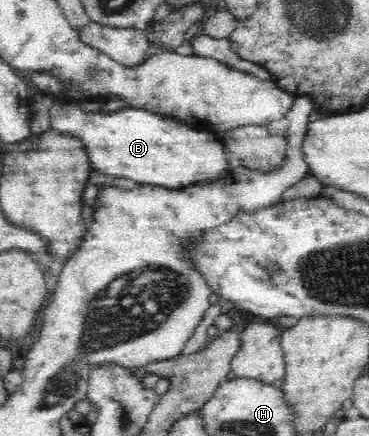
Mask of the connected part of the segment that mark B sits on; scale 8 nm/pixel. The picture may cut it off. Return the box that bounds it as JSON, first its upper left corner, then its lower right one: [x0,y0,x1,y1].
[52,96,234,189]

